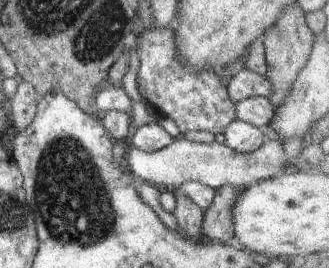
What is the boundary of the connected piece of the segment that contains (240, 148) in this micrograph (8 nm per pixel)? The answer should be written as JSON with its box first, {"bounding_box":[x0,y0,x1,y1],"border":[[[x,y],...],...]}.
{"bounding_box":[223,119,266,153],"border":[[[234,119],[223,134],[224,144],[239,153],[254,152],[266,141],[264,130],[238,119]]]}

